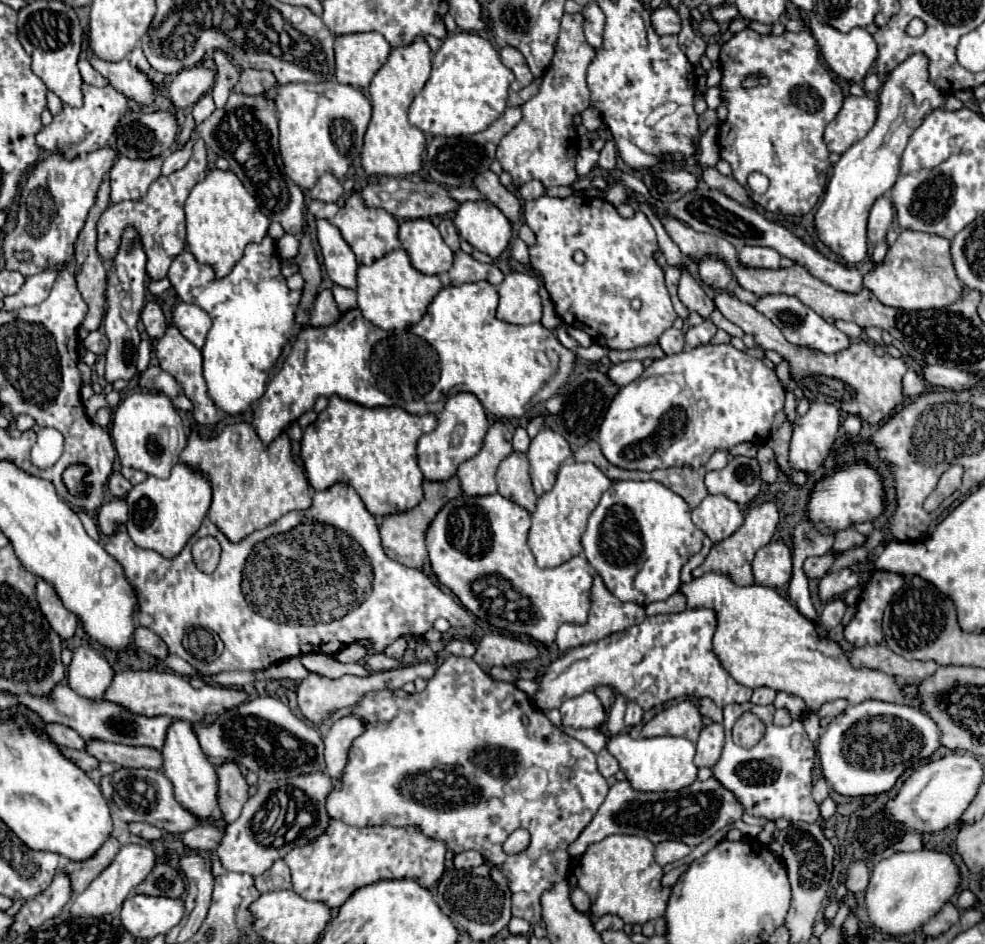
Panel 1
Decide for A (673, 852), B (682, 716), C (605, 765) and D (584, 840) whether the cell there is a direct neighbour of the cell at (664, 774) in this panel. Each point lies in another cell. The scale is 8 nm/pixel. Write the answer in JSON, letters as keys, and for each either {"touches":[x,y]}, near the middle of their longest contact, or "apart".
{"A":"apart","B":{"touches":[669,735]},"C":{"touches":[614,757]},"D":{"touches":[658,791]}}

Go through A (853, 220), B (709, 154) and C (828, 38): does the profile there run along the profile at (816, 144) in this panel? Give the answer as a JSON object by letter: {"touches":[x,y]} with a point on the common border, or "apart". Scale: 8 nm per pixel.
{"A":{"touches":[825,187]},"B":{"touches":[717,142]},"C":{"touches":[820,53]}}

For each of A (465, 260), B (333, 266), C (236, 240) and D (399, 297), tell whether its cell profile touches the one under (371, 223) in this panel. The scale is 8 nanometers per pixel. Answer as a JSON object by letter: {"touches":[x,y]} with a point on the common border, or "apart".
{"A":"apart","B":{"touches":[345,241]},"C":"apart","D":{"touches":[379,257]}}

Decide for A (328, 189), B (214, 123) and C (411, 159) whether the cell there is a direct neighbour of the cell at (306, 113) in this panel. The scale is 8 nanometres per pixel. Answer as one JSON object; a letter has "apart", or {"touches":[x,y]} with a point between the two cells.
{"A":{"touches":[320,176]},"B":{"touches":[279,149]},"C":{"touches":[367,125]}}

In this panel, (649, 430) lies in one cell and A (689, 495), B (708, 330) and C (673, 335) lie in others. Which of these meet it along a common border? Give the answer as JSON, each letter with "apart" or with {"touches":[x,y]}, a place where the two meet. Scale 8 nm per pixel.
{"A":{"touches":[673,466]},"B":{"touches":[697,346]},"C":{"touches":[677,353]}}

